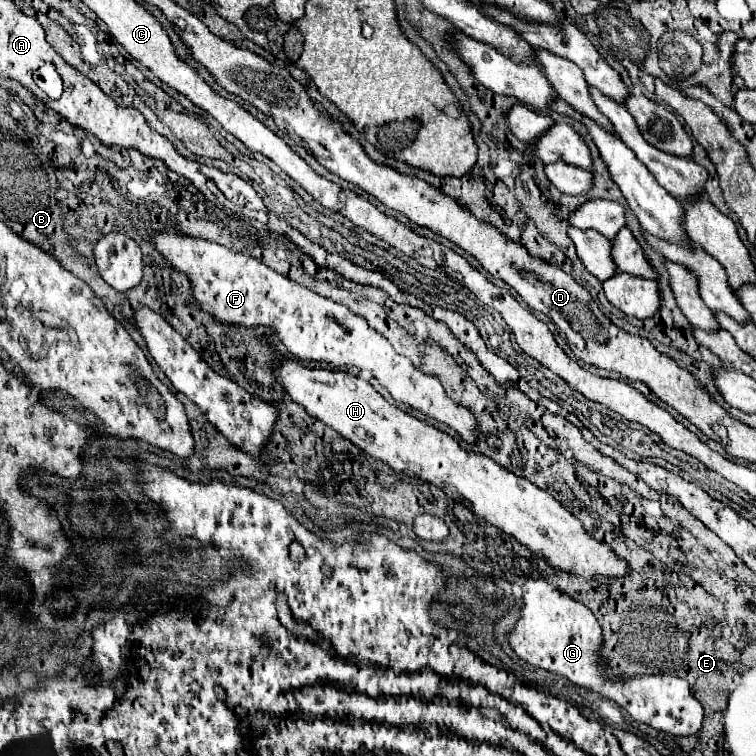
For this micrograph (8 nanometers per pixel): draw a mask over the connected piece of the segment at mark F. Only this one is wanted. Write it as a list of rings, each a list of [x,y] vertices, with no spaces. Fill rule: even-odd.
[[[154,233],[152,241],[174,269],[190,277],[196,301],[218,321],[246,327],[268,325],[278,333],[286,349],[304,361],[368,369],[398,403],[406,403],[424,415],[446,423],[464,441],[472,443],[476,439],[474,415],[452,403],[436,377],[422,373],[410,363],[410,359],[398,355],[392,345],[366,323],[366,319],[354,315],[344,305],[324,299],[266,267],[262,261],[244,253],[234,253],[218,243],[180,233]]]

